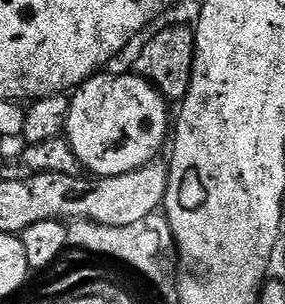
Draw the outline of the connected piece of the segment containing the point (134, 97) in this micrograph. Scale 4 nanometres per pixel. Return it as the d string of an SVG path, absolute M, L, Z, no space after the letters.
M97 72L95 77L88 78L70 97L66 136L70 147L74 147L74 155L78 155L81 170L88 172L89 169L92 172L89 174L96 179L126 175L144 165L151 165L161 156L160 148L163 145L165 148L170 137L169 102L165 101L149 81L128 73L107 77L107 72Z

